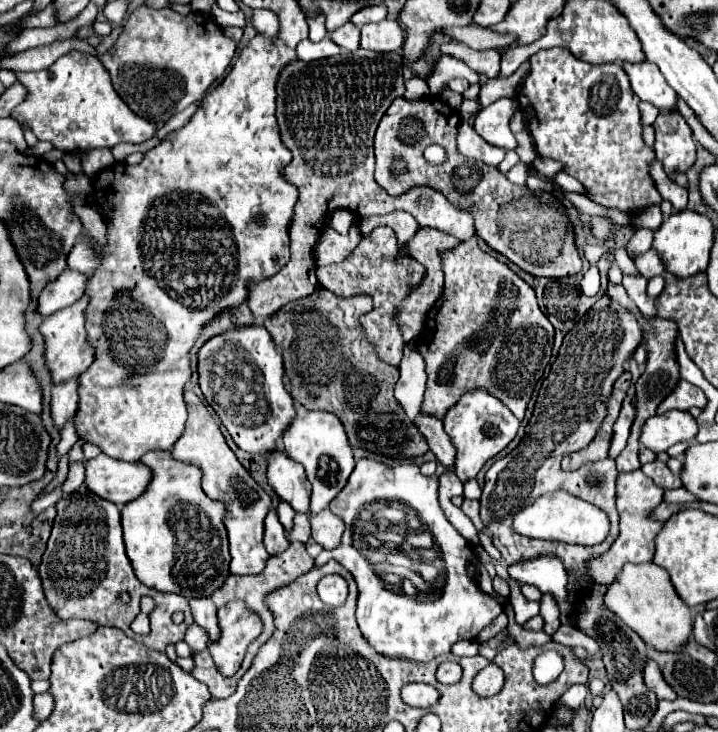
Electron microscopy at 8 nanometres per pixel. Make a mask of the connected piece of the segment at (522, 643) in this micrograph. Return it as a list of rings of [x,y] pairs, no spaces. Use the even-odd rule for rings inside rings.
[[[509,615],[509,627],[507,627],[511,639],[519,645],[519,649],[529,649],[529,647],[539,647],[551,641],[551,637],[545,631],[527,631],[521,625],[513,621],[513,615]]]

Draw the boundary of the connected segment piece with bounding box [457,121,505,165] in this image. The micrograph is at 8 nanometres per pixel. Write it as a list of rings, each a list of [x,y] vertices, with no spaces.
[[[461,121],[457,129],[457,149],[465,157],[475,157],[487,165],[499,165],[505,157],[505,149],[497,149],[485,143],[473,129],[469,121]]]

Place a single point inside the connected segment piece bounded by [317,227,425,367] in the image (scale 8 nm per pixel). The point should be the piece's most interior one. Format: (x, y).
(376, 268)

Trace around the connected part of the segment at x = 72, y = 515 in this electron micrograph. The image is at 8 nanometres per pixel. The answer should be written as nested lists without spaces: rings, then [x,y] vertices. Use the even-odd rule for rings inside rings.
[[[85,485],[77,491],[65,495],[57,503],[57,517],[53,521],[53,531],[47,543],[47,551],[43,553],[43,561],[39,565],[39,575],[43,579],[43,591],[49,605],[61,619],[89,619],[99,625],[119,627],[135,641],[155,649],[165,651],[169,643],[183,641],[187,627],[193,623],[189,601],[175,593],[159,593],[155,589],[145,587],[133,573],[131,561],[125,555],[123,537],[121,537],[121,509],[107,499],[97,497]],[[129,593],[131,601],[121,603],[119,595]],[[143,595],[151,595],[155,599],[155,609],[149,613],[151,631],[149,635],[137,635],[131,631],[133,619],[139,615],[139,599]],[[175,611],[185,613],[185,621],[175,625],[171,615]]]

